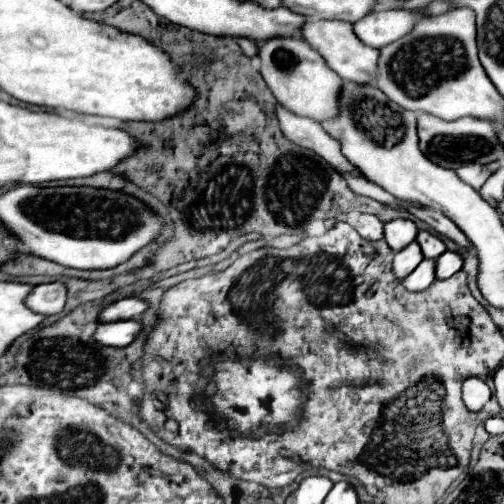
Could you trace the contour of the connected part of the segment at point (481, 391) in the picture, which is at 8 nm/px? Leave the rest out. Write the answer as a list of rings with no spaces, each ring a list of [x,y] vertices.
[[[467,378],[463,382],[463,402],[467,410],[479,412],[489,398],[491,398],[491,390],[481,378]]]

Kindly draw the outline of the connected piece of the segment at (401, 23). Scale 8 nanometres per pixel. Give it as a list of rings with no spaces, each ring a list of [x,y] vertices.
[[[387,10],[387,12],[373,12],[363,20],[355,22],[353,30],[361,42],[373,48],[383,48],[393,44],[395,40],[407,36],[411,28],[429,14],[425,10]]]

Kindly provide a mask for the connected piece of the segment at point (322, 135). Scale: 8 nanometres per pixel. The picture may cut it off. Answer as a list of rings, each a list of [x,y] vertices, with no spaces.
[[[277,106],[277,118],[279,118],[279,126],[281,126],[283,134],[291,142],[313,150],[315,154],[325,158],[341,174],[361,176],[361,172],[343,156],[341,144],[333,136],[327,136],[327,132],[315,120],[295,116],[281,106]]]

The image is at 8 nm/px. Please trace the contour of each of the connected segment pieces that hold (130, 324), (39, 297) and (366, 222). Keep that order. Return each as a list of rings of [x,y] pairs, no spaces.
[[[135,320],[99,324],[95,330],[95,342],[103,346],[115,346],[115,348],[129,346],[139,330],[141,330],[141,324]]]
[[[61,282],[39,284],[29,292],[27,306],[33,308],[33,312],[45,314],[45,316],[59,314],[65,306],[65,296],[67,296],[67,288]]]
[[[361,214],[355,224],[357,232],[367,238],[367,240],[379,240],[383,238],[383,222],[377,218],[377,216],[371,216],[371,214]]]

